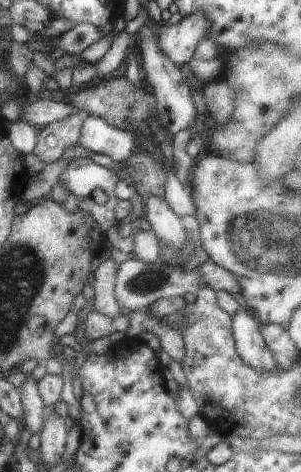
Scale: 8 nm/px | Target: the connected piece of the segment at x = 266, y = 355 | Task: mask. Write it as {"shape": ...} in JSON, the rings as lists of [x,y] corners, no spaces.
{"shape":[[[245,306],[232,316],[236,349],[244,363],[258,371],[270,371],[277,366],[273,352],[260,331],[260,322]]]}

